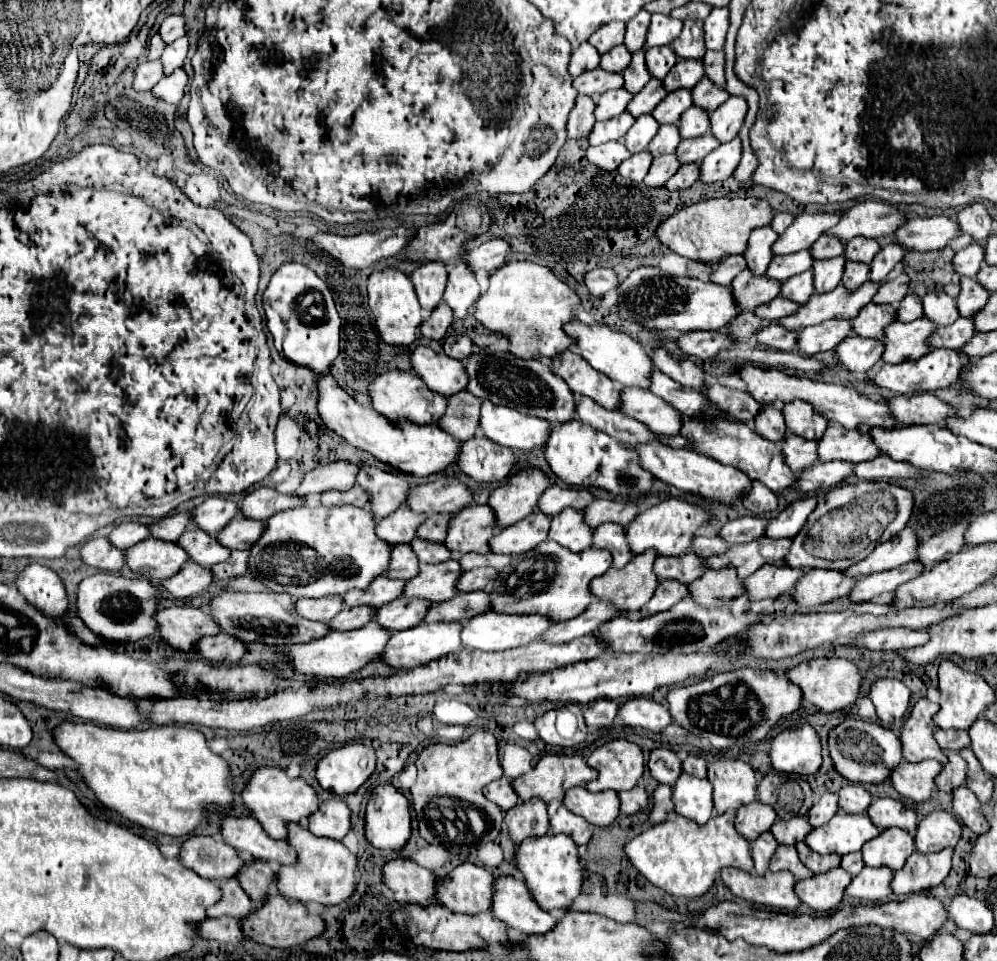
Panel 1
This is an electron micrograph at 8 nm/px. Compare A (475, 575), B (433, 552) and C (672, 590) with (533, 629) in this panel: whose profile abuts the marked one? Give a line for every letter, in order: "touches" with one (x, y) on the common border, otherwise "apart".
A: apart
B: apart
C: apart

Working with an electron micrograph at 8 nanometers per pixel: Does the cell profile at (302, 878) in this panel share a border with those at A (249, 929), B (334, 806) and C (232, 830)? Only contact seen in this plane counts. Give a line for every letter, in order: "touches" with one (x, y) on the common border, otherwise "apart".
A: touches (280, 894)
B: touches (320, 835)
C: touches (295, 852)

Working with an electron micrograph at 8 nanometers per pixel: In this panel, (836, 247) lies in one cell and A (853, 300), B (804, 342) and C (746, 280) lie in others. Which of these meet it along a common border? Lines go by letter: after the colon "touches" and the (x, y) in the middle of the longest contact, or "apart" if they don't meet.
A: apart
B: apart
C: apart

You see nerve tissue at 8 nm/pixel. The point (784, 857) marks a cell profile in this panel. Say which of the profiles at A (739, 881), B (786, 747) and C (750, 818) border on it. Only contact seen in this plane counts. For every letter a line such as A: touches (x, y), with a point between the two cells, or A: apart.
A: touches (782, 870)
B: apart
C: apart

